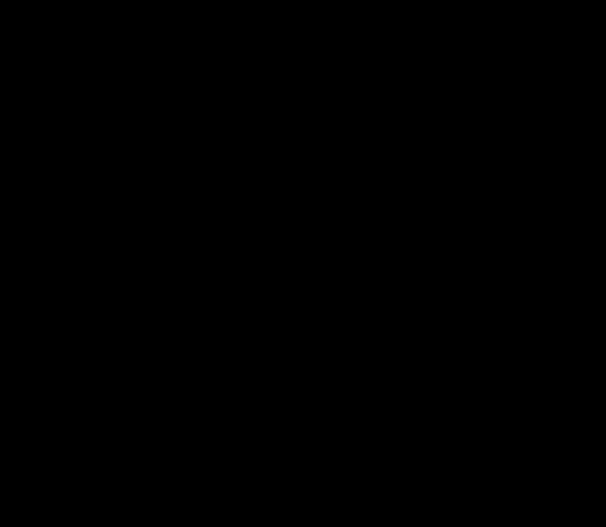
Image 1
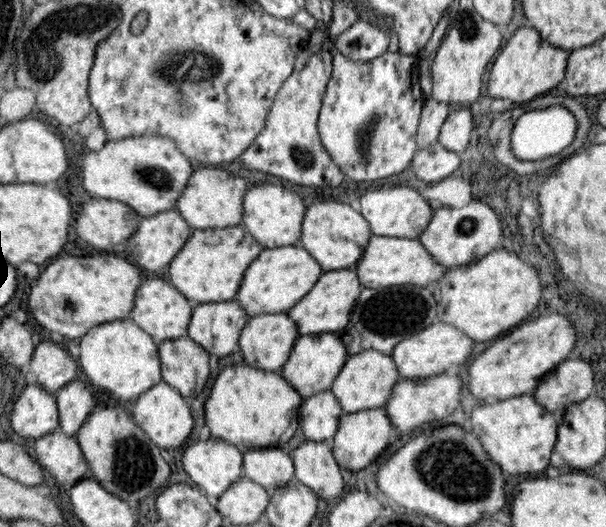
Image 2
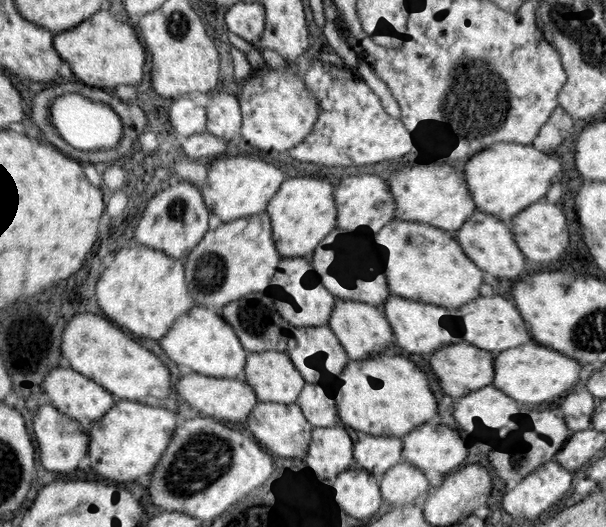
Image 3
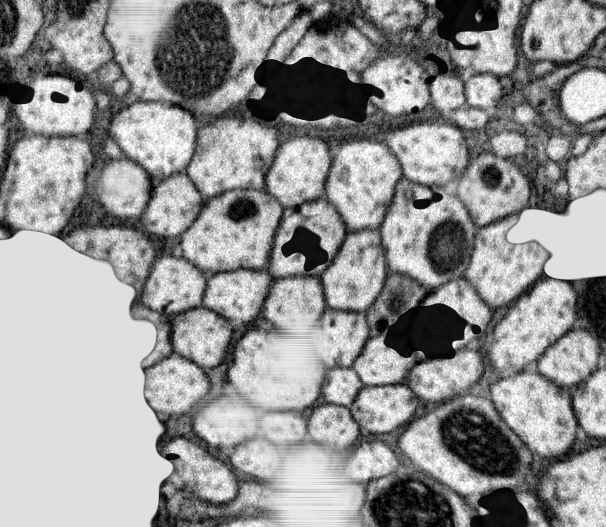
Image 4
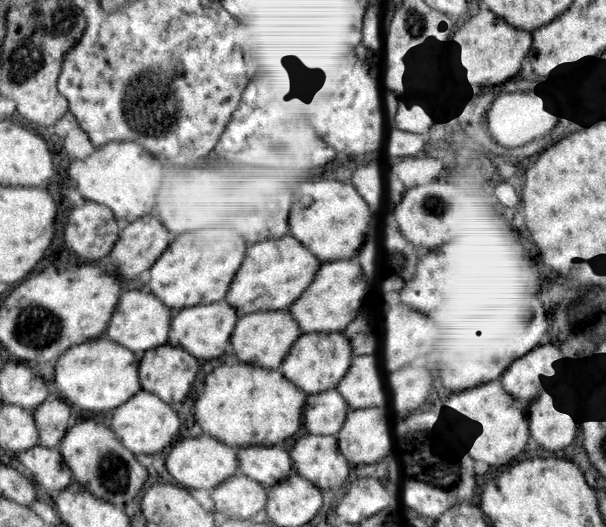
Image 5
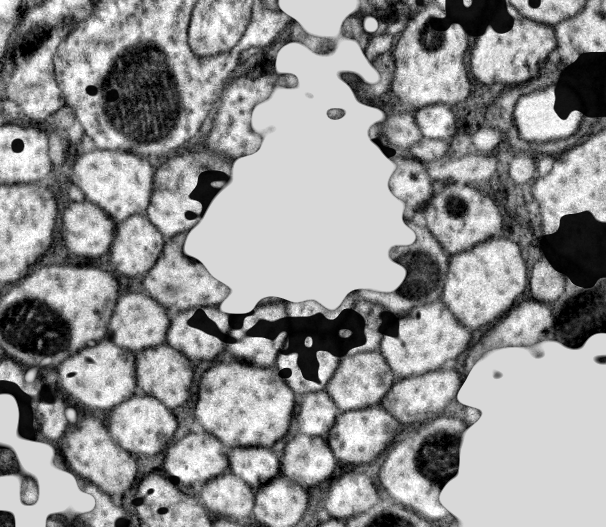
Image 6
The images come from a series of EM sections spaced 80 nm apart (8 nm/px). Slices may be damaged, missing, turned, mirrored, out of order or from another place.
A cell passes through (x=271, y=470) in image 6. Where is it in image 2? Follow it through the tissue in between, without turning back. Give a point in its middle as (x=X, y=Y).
(x=273, y=468)

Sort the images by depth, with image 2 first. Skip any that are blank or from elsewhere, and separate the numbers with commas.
2, 5, 3, 4, 6

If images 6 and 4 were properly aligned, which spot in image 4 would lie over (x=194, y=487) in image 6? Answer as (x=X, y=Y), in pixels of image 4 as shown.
(x=226, y=448)

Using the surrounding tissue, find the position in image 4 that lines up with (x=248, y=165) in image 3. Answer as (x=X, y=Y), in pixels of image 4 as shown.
(x=419, y=133)

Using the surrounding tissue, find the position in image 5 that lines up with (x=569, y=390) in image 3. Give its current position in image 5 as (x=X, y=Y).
(x=66, y=394)

